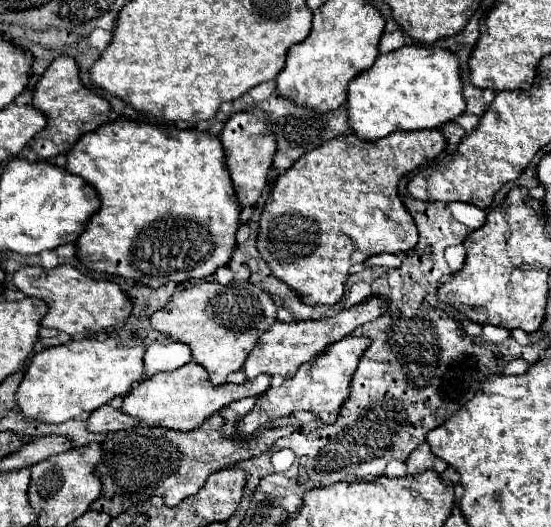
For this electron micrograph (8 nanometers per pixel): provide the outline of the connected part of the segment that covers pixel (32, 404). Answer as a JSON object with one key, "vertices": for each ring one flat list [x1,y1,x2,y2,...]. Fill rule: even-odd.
{"vertices":[[73,339,59,347,49,347,31,359,17,391,23,415,47,423,63,423,83,411,95,411,113,397,127,395,145,377,145,345,141,341,117,339]]}

